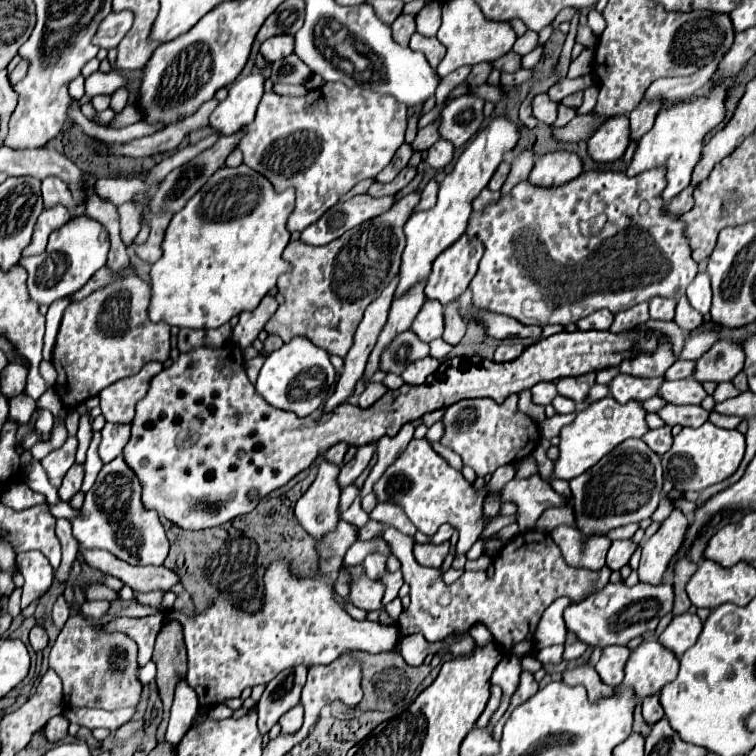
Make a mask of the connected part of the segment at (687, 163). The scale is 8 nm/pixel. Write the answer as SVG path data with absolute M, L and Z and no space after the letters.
M727 77L727 79L713 79L709 85L709 91L705 95L693 97L693 99L683 99L679 103L667 105L657 113L655 125L651 131L647 131L637 145L635 157L631 165L627 167L627 175L639 175L651 167L667 167L667 187L663 191L665 201L671 201L677 193L681 193L689 181L695 165L701 159L703 151L703 139L705 135L715 129L723 119L725 119L725 99L733 87L739 85L737 77Z

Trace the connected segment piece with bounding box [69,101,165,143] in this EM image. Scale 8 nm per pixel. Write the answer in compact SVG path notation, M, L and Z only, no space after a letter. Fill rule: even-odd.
M73 101L73 111L69 111L69 117L75 119L75 123L89 135L89 137L97 137L99 141L109 141L109 143L125 143L125 141L133 141L137 137L143 137L143 135L151 135L155 133L157 129L163 129L165 125L163 123L157 123L157 125L151 125L151 123L135 123L135 125L129 125L129 127L99 127L99 125L91 125L89 119L85 119L85 115L81 113L77 101Z

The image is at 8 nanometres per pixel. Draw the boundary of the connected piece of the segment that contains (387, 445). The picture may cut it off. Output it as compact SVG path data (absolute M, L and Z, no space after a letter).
M419 419L417 423L407 423L405 427L401 427L401 431L399 431L395 437L391 437L391 439L381 439L381 441L377 443L377 455L379 455L379 459L377 459L375 467L371 469L371 475L367 477L367 481L365 481L363 489L361 489L361 497L367 495L367 493L371 493L373 483L375 483L375 481L385 473L385 469L405 451L405 447L407 447L409 441L413 439L415 427L421 425L421 423L423 423L423 419Z

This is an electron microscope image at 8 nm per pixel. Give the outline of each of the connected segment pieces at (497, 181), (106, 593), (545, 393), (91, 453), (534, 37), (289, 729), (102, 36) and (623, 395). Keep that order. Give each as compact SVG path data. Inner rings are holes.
M503 161L503 163L497 167L497 171L495 171L495 175L493 175L491 183L489 183L489 189L491 189L491 191L501 191L507 175L509 175L509 165Z
M92 583L85 586L87 600L107 600L114 602L119 599L119 594L108 588L106 585Z
M537 383L537 387L533 387L531 393L533 393L531 399L537 405L549 405L557 397L555 383Z
M95 433L93 439L91 439L91 445L87 449L87 461L85 461L85 479L83 479L83 485L81 485L81 493L87 493L91 489L91 485L95 483L95 477L97 473L101 471L103 467L103 461L99 459L97 455L97 447L99 447L99 441L101 441L101 433Z
M527 30L525 35L519 37L516 40L512 51L521 56L526 55L537 46L538 38L538 33L531 30Z
M299 703L297 707L293 707L293 709L289 709L281 719L279 719L279 723L281 723L281 733L295 733L297 729L301 729L301 725L303 725L303 705Z
M131 11L109 13L101 21L101 25L99 25L99 29L97 29L95 37L93 37L93 43L97 47L103 47L103 49L117 47L121 43L121 39L127 35L127 31L131 29L131 23L133 23Z
M617 375L611 383L609 383L609 395L613 399L617 399L617 403L629 403L629 399L633 401L645 401L651 399L659 387L663 385L663 377L655 377L655 379L641 379L641 377L629 377L629 375Z

